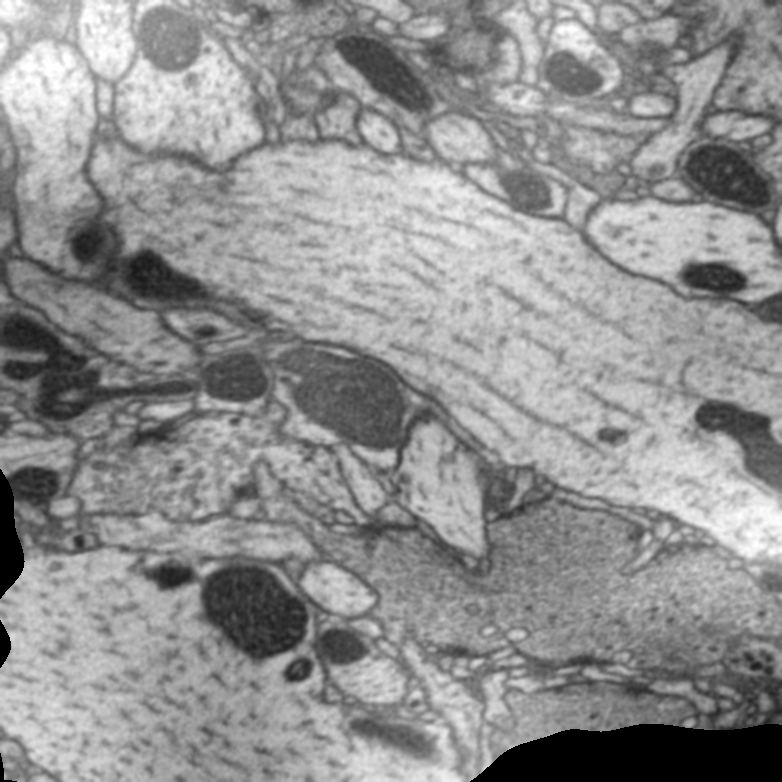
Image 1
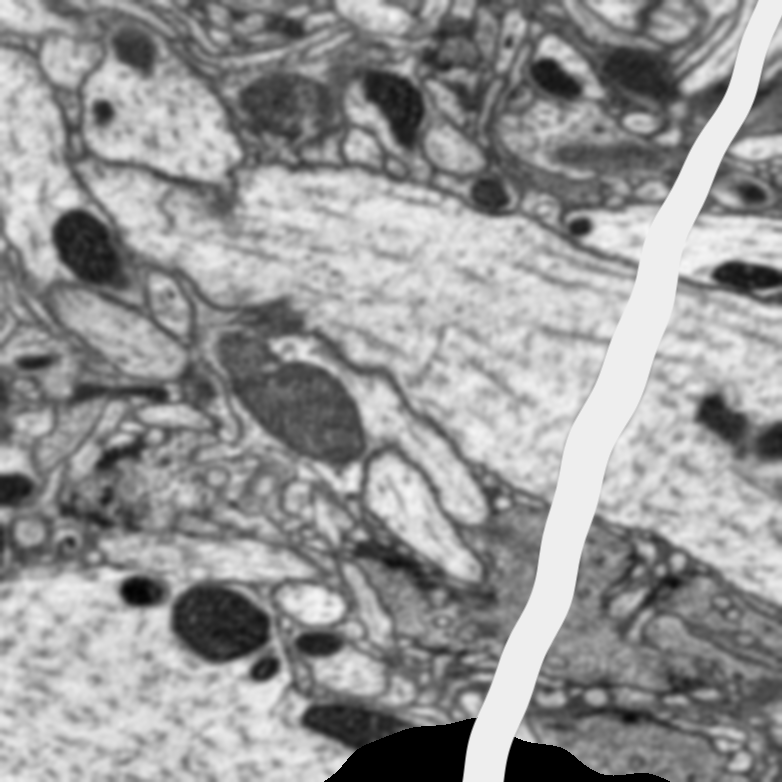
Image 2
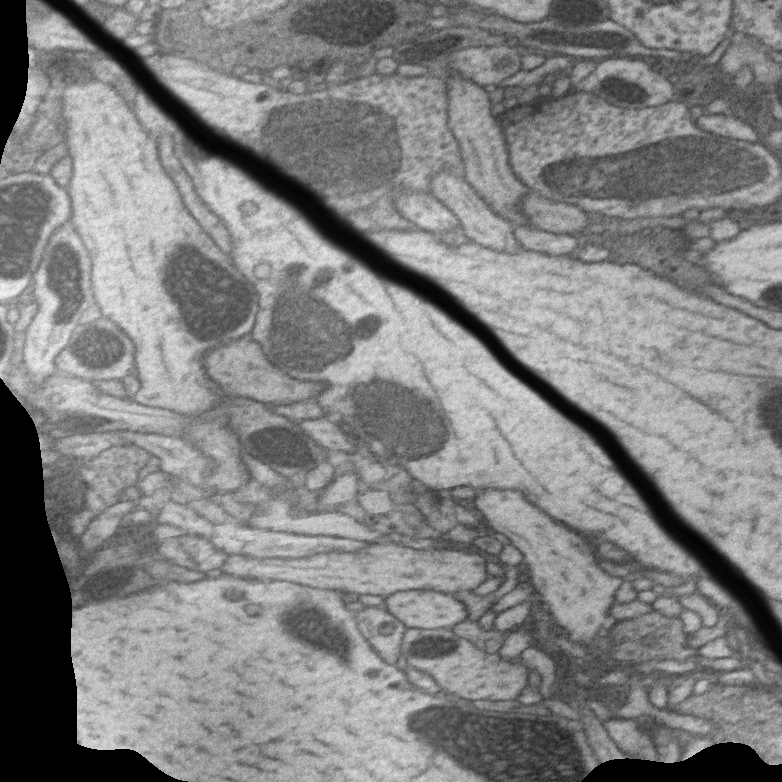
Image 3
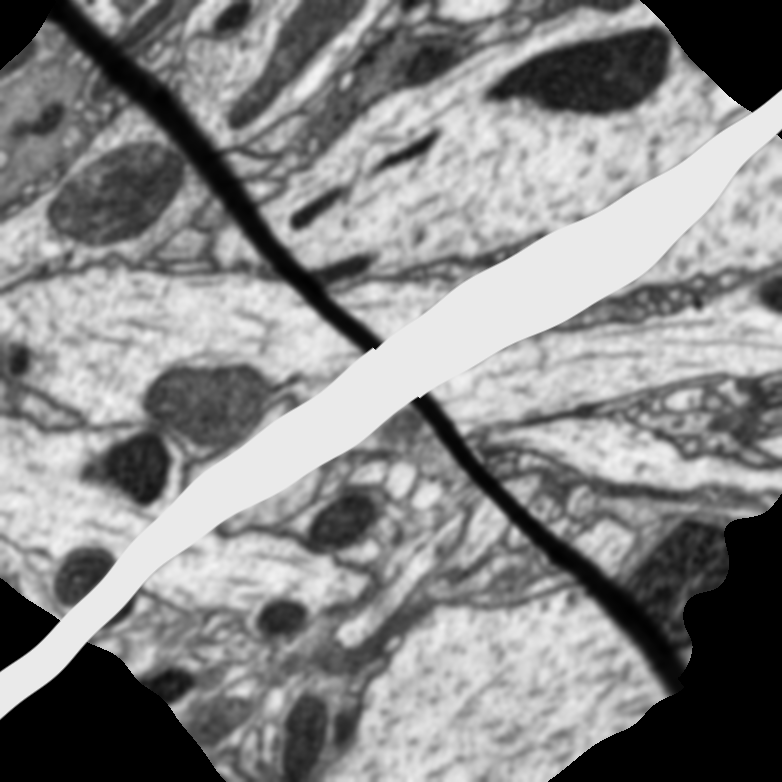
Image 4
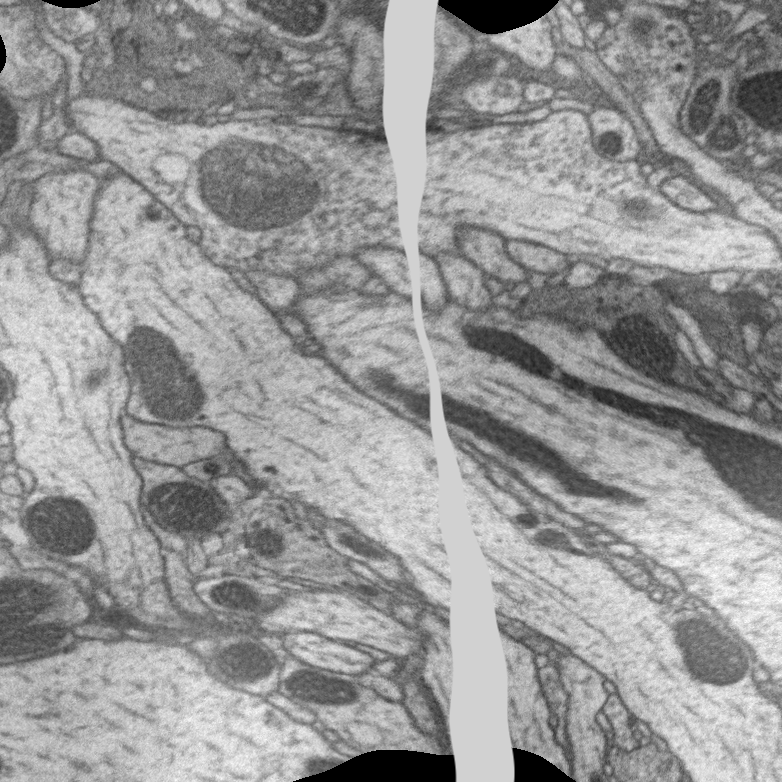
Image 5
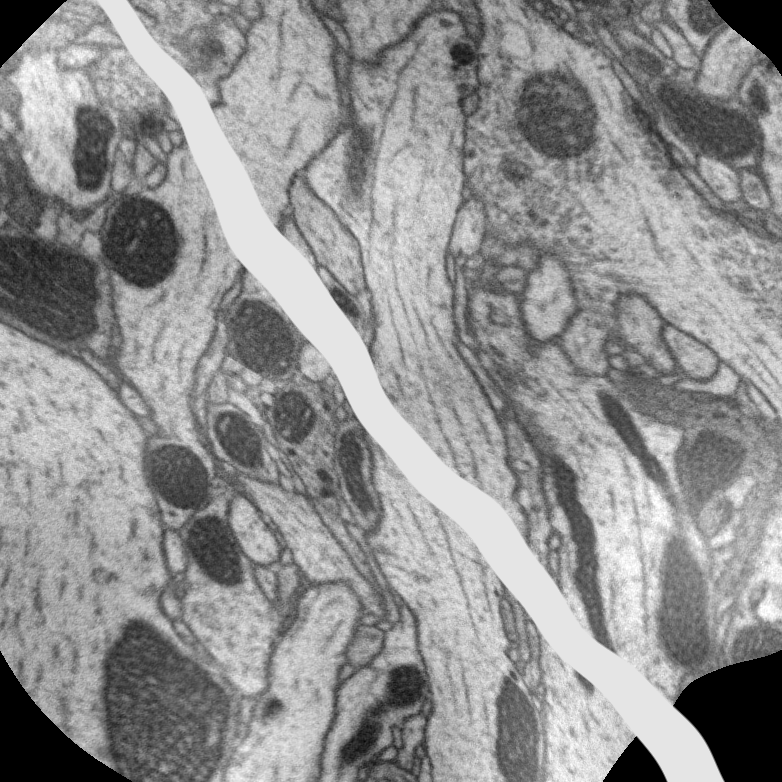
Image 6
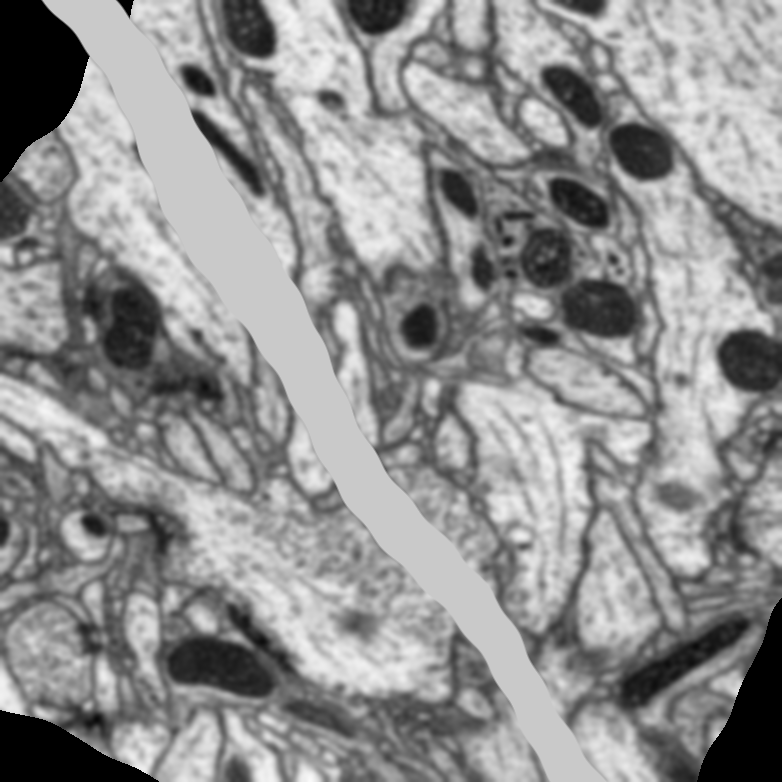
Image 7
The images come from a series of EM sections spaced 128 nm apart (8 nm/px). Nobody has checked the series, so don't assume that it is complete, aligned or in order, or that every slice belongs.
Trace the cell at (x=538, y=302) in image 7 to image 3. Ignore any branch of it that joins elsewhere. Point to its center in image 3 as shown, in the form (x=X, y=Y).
(x=329, y=436)

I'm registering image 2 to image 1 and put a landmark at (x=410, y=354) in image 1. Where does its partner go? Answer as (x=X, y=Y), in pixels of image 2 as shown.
(x=359, y=355)

